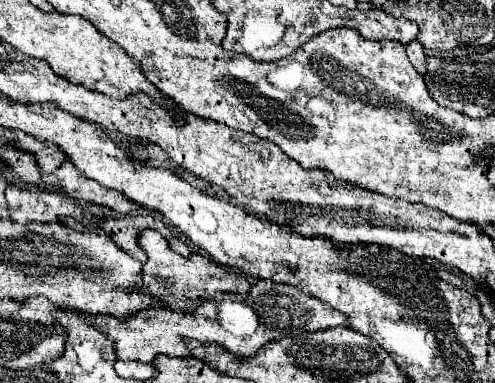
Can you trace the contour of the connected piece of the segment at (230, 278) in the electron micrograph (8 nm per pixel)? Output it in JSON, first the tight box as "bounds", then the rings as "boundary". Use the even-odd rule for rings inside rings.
{"bounds":[140,231,250,311],"boundary":[[[144,231],[140,235],[140,245],[148,253],[148,261],[144,263],[144,279],[148,279],[148,285],[156,287],[160,295],[164,295],[164,287],[160,287],[156,275],[162,277],[164,283],[168,283],[168,295],[172,295],[174,311],[194,311],[198,307],[198,295],[210,295],[222,291],[222,293],[236,293],[247,297],[250,293],[250,281],[240,273],[236,273],[234,269],[228,269],[204,255],[192,255],[190,259],[184,259],[182,255],[174,253],[164,241],[164,237],[160,237],[160,233],[156,231]]]}

